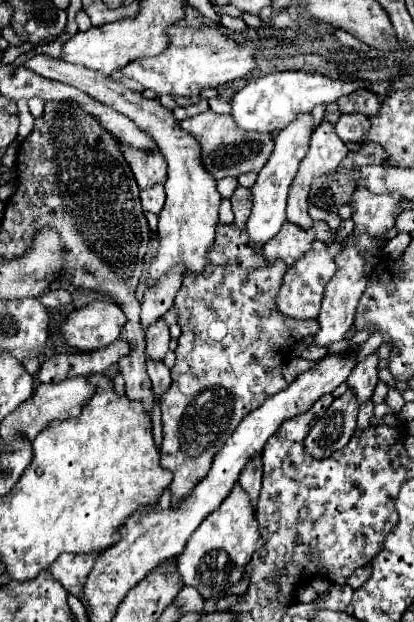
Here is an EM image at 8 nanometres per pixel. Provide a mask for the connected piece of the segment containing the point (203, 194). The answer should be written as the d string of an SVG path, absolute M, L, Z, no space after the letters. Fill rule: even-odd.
M34 54L26 56L22 62L24 68L56 82L70 84L88 96L96 98L98 102L104 102L112 106L114 110L122 112L124 116L136 120L140 128L146 128L146 132L160 144L160 152L164 154L168 162L168 180L164 184L166 188L166 204L160 212L158 222L158 252L150 260L150 278L146 280L146 286L154 286L160 278L166 276L168 270L182 264L186 274L200 274L208 262L208 252L214 244L214 232L218 226L218 210L220 210L220 194L216 190L216 180L204 172L204 166L200 164L200 152L196 152L196 140L188 136L186 132L180 132L180 126L170 110L166 110L158 100L146 100L142 94L136 94L122 86L120 82L112 80L110 76L100 76L100 72L92 72L84 66L68 64L58 58L50 58L46 54Z

